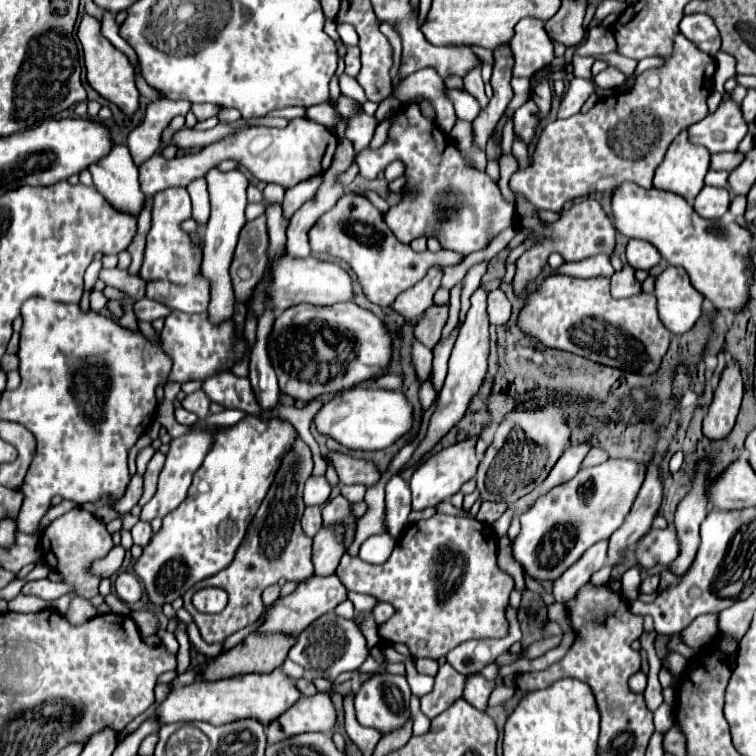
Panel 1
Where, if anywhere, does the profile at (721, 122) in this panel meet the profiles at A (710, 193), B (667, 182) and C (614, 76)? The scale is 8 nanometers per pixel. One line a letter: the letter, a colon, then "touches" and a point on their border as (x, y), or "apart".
A: apart
B: touches (697, 143)
C: apart

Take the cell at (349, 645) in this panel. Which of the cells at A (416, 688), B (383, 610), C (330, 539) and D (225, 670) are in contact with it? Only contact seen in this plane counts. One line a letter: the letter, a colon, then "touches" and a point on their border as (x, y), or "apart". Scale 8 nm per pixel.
A: apart
B: apart
C: apart
D: touches (291, 646)

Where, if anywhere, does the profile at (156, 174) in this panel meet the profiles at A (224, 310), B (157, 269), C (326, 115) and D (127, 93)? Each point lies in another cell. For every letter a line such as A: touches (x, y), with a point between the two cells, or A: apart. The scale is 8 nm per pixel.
A: touches (209, 170)
B: touches (169, 188)
C: touches (319, 123)
D: apart

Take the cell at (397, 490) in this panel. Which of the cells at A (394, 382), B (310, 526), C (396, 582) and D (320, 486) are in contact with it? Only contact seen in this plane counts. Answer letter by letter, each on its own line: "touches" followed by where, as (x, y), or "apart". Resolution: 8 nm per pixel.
A: apart
B: apart
C: touches (403, 532)
D: apart

